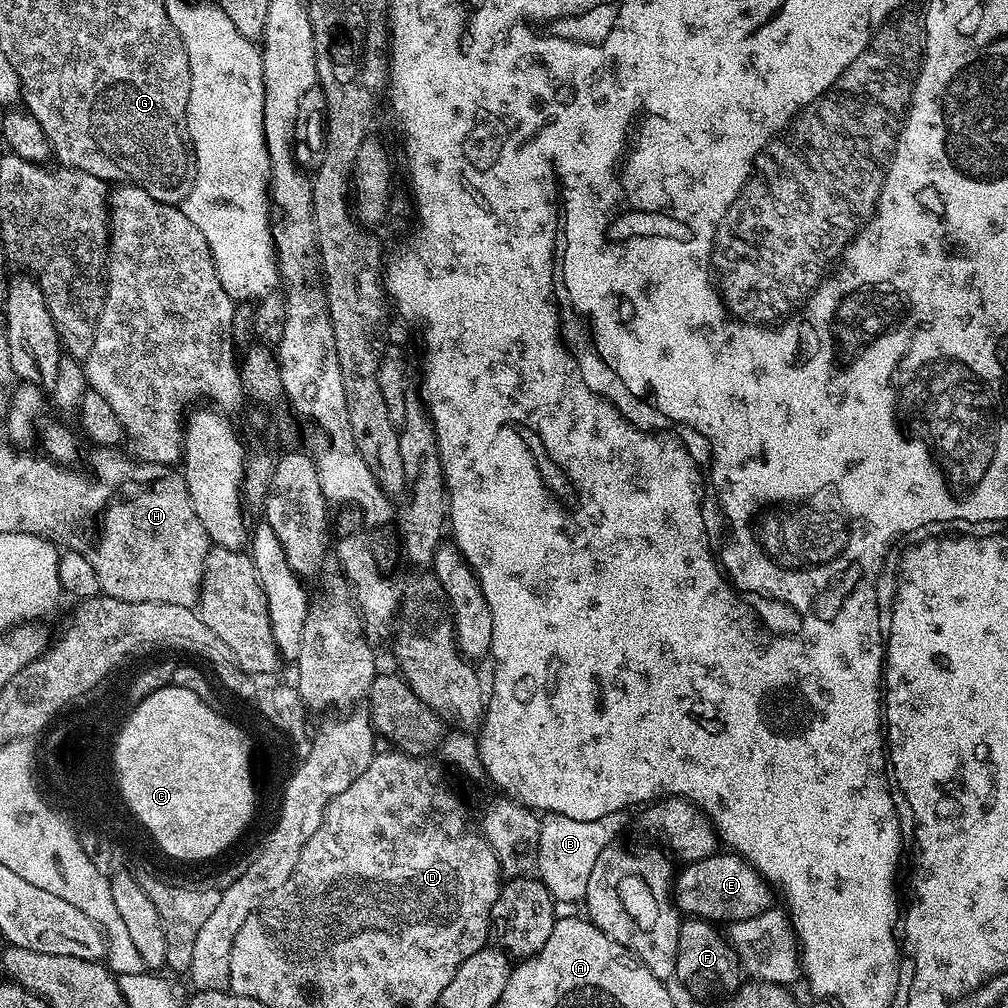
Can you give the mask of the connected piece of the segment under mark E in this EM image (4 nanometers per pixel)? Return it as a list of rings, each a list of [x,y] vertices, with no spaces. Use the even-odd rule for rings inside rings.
[[[720,850],[717,851],[715,856],[693,860],[685,863],[683,867],[684,869],[681,872],[679,869],[678,875],[674,880],[674,899],[677,909],[685,917],[713,922],[725,920],[725,925],[731,926],[742,922],[746,918],[758,918],[758,914],[770,910],[774,906],[774,900],[772,900],[773,885],[769,884],[760,875],[760,871],[753,864],[749,864],[747,860],[733,854],[731,851]]]

